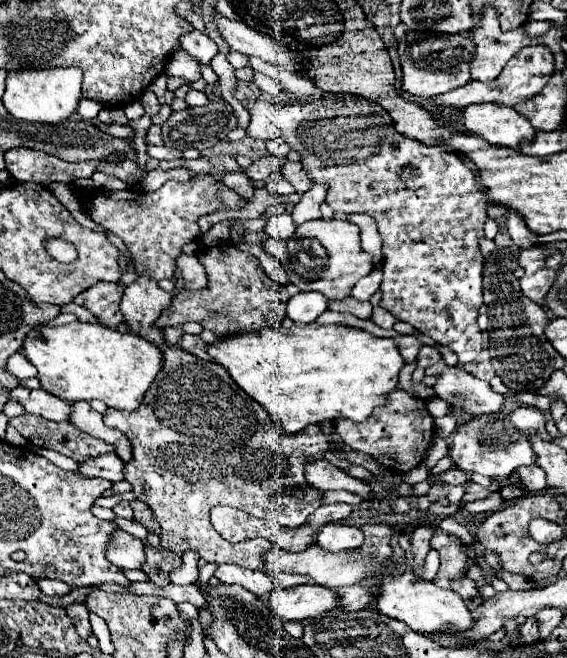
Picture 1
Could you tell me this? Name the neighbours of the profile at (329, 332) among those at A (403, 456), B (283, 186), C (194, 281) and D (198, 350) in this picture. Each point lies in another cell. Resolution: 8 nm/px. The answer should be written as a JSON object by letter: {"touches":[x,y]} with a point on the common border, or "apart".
{"A":{"touches":[372,410]},"B":"apart","C":"apart","D":{"touches":[208,353]}}

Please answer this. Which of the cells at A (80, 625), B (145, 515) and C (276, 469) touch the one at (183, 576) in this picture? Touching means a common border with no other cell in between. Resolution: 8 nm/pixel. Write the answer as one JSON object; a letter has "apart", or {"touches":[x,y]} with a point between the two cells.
{"A":"apart","B":"apart","C":{"touches":[194,551]}}

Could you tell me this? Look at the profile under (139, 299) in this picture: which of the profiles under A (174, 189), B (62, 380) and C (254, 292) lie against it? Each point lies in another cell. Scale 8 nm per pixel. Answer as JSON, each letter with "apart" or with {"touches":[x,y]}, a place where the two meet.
{"A":{"touches":[148,277]},"B":{"touches":[142,337]},"C":{"touches":[161,313]}}

